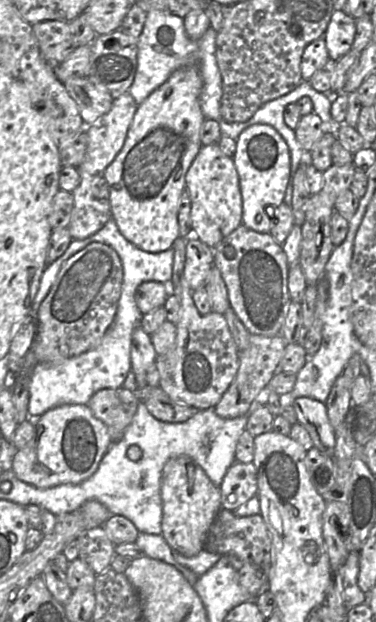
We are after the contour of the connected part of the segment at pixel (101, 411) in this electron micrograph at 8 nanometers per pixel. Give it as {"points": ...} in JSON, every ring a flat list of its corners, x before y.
{"points":[[120,387,97,391,87,405,93,415,106,425,112,441,117,442,131,423,139,401,138,394]]}

